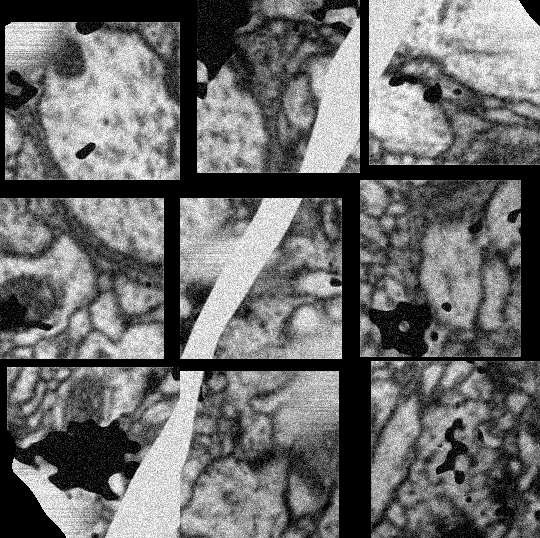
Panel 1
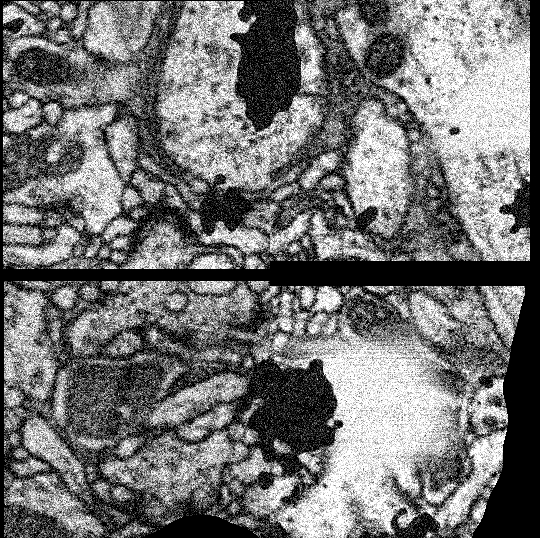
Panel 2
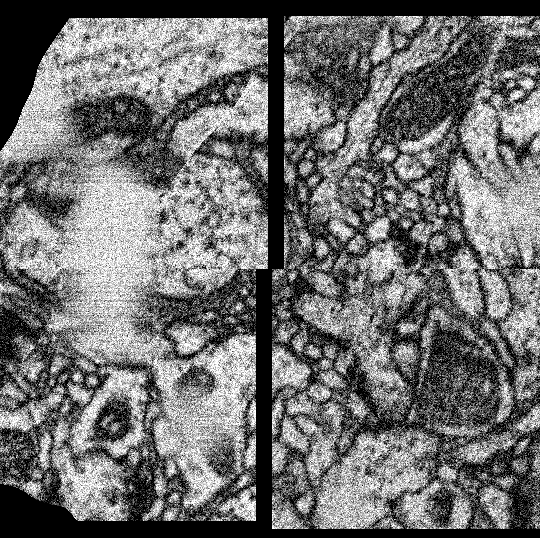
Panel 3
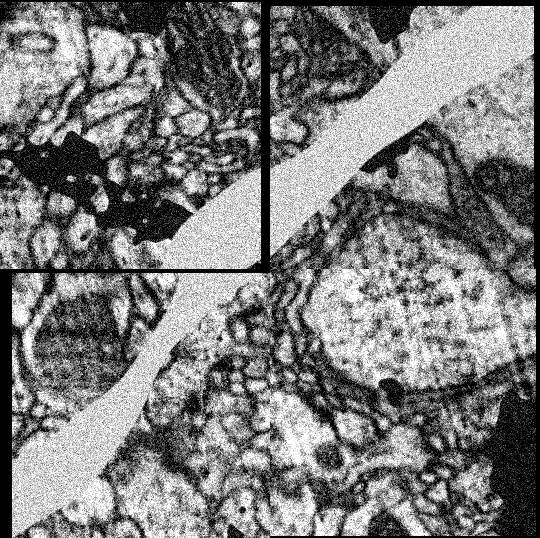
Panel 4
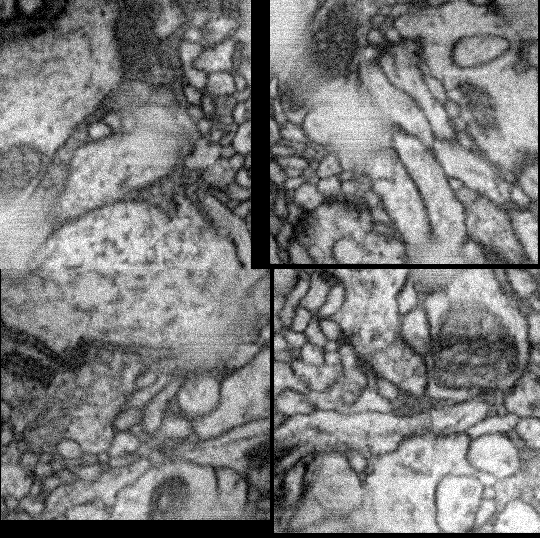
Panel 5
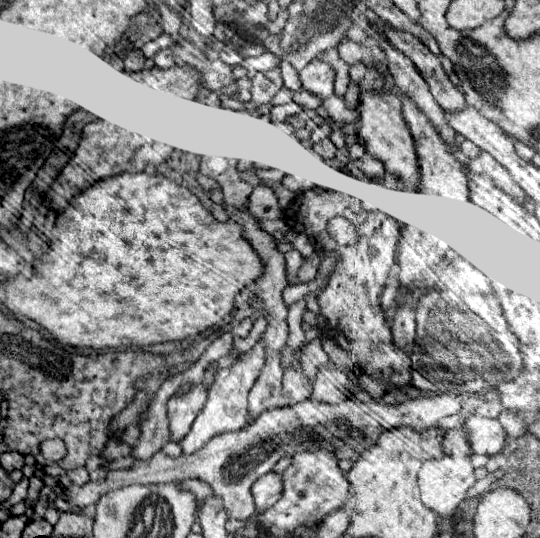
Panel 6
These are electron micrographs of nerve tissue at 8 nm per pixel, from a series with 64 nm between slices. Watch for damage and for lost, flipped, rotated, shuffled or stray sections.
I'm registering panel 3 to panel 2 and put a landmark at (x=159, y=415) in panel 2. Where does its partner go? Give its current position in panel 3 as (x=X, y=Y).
(x=479, y=326)

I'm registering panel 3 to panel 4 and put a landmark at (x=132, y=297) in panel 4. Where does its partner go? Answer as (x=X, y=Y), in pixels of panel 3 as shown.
(x=423, y=329)

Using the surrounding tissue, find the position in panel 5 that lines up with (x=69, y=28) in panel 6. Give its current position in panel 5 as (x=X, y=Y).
(x=35, y=105)

